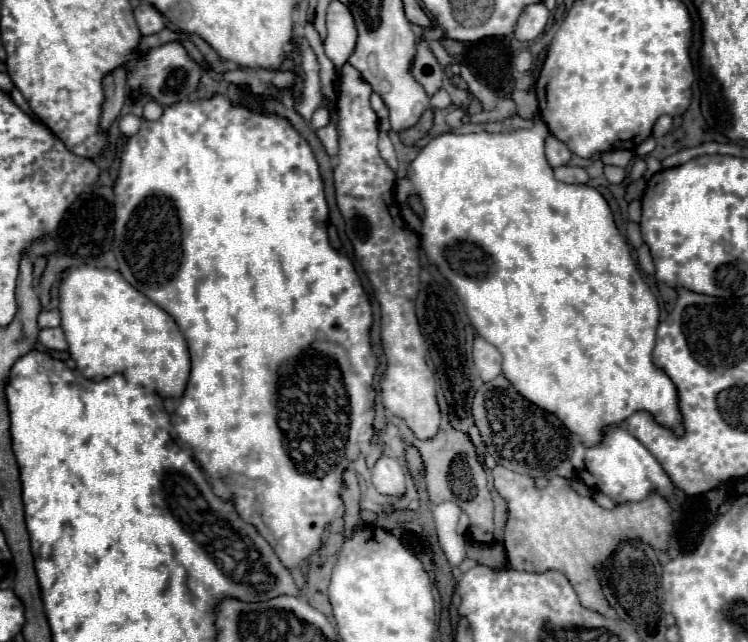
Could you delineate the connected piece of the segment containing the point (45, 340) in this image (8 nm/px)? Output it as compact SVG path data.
M62 327L40 329L38 339L40 339L40 343L42 343L46 349L56 349L56 351L68 349L68 343L66 343L66 337L64 337L64 333L62 333Z

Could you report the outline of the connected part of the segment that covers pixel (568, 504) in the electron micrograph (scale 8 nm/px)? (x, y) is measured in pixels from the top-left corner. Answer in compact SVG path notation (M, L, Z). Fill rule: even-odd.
M494 467L494 487L508 505L508 521L504 529L504 549L508 565L514 571L544 573L556 569L568 577L580 603L604 615L610 603L604 595L602 577L606 573L606 561L618 549L622 541L642 541L656 551L668 551L670 537L674 533L672 507L664 497L652 493L640 503L622 503L608 511L580 497L570 489L568 479L552 477L546 489L536 489L530 475L518 475L504 467Z

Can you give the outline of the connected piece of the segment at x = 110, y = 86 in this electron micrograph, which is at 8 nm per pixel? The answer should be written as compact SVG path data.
M116 69L104 79L106 103L104 103L104 111L102 111L102 123L100 123L102 129L108 129L120 117L120 111L124 107L126 87L128 87L124 73L126 73L124 69Z

